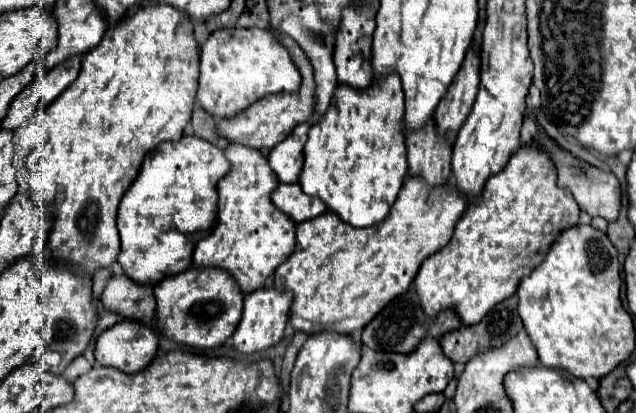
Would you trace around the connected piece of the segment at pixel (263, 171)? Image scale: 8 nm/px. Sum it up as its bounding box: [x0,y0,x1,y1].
[192,144,296,294]

